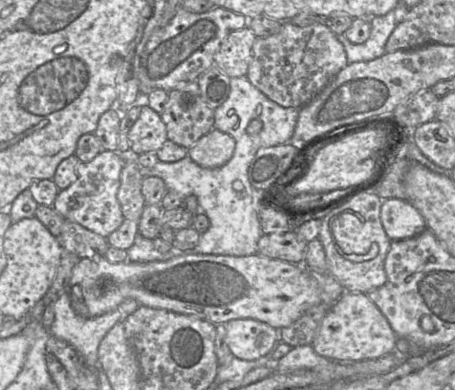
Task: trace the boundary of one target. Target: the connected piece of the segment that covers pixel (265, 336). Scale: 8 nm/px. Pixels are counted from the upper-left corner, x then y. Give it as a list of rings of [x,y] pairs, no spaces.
[[[233,319],[224,326],[227,346],[242,360],[257,360],[272,353],[279,341],[279,329],[256,319]]]

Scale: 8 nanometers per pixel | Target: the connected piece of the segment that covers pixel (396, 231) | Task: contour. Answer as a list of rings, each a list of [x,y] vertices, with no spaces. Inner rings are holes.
[[[405,199],[383,200],[380,219],[391,241],[414,237],[427,229],[424,217]]]

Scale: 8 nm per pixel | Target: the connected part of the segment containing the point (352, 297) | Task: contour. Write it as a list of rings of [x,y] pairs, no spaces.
[[[345,292],[322,319],[311,346],[318,355],[332,361],[360,361],[393,353],[397,339],[387,319],[367,294]]]

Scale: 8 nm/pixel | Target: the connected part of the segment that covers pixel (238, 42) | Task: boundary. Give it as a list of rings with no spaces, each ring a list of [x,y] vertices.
[[[245,27],[231,32],[214,56],[214,65],[230,78],[246,76],[257,36]]]

